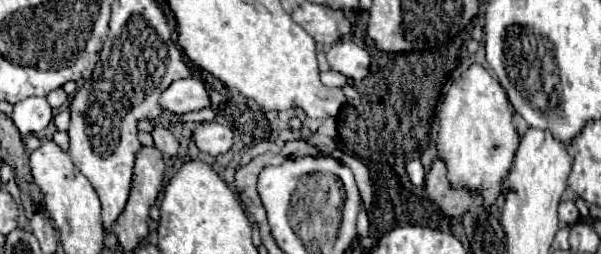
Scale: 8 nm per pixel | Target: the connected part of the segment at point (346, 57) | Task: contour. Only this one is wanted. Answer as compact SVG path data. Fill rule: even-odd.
M340 41L332 45L326 57L334 71L340 71L342 75L354 81L366 79L370 71L370 53L364 47L356 45L354 41Z

